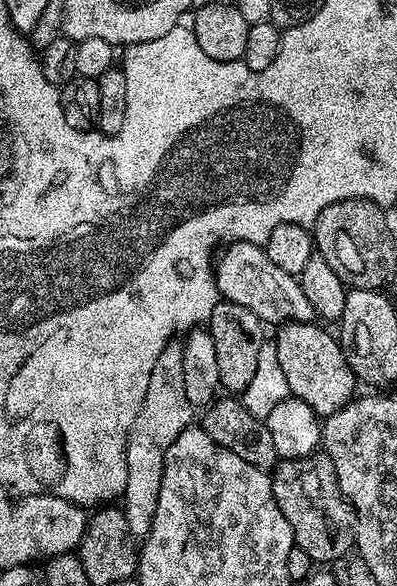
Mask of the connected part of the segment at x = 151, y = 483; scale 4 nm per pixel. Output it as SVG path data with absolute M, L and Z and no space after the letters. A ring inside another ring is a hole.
M172 340L167 347L153 360L153 372L149 372L149 388L143 393L143 403L137 412L137 420L133 420L133 428L127 433L127 475L125 476L125 488L121 491L121 509L125 520L129 520L129 532L137 540L146 538L149 528L153 524L153 516L157 516L157 500L161 492L161 476L165 468L165 452L173 445L173 440L181 436L181 432L192 425L193 408L189 399L185 396L185 379L183 373L183 342Z

